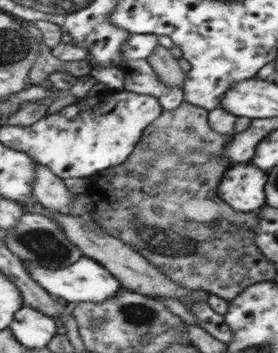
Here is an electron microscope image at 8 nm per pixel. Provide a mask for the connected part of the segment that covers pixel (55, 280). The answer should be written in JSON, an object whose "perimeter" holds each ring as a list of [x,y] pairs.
{"perimeter":[[[84,255],[64,269],[46,269],[35,265],[32,261],[29,262],[32,263],[28,271],[31,278],[52,297],[59,299],[69,307],[80,302],[100,303],[112,297],[122,287],[118,278],[114,277],[102,264]]]}

